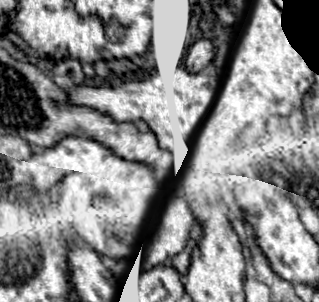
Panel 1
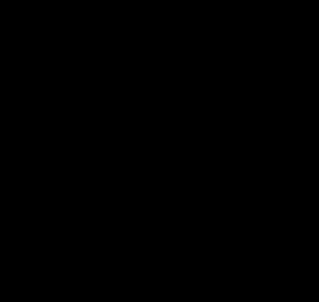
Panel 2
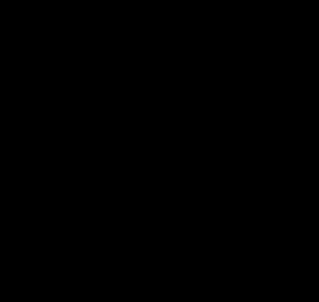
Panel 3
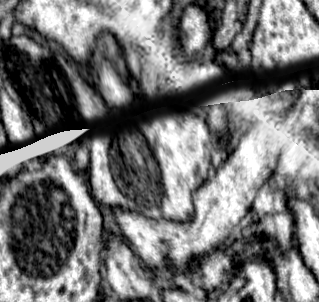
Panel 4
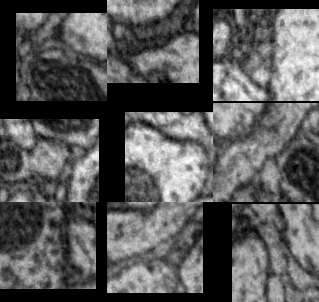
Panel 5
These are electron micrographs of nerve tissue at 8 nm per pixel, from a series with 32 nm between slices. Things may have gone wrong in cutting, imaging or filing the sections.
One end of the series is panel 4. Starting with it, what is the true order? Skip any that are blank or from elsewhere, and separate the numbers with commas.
4, 5, 1

